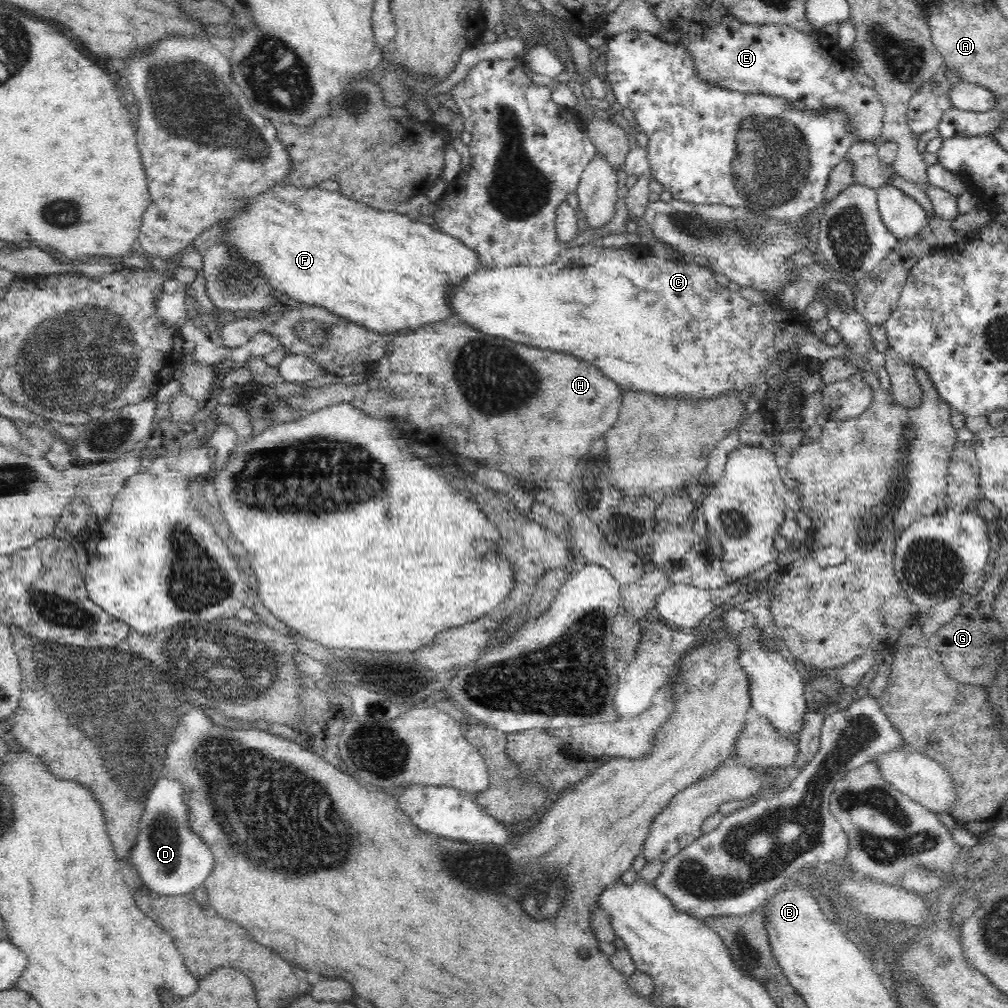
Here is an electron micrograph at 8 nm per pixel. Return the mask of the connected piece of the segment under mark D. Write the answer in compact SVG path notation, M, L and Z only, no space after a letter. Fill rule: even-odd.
M162 768L162 776L159 776L153 784L141 808L141 817L136 826L137 841L129 852L129 860L136 867L144 886L165 897L183 895L203 886L212 874L215 864L210 847L190 829L190 814L188 814L188 806L184 804L182 794L184 794L182 784L178 780L166 777L166 769Z

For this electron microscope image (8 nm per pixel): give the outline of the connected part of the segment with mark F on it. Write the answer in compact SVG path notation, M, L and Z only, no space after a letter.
M286 182L276 184L276 186L270 186L266 192L258 194L254 198L248 198L246 210L242 210L240 214L234 214L232 218L222 220L222 222L229 224L228 234L226 237L221 238L222 241L234 251L234 257L240 257L240 259L246 259L248 263L252 263L252 270L256 271L260 277L268 279L268 283L270 283L270 287L274 289L274 292L287 294L292 300L297 300L310 306L324 307L325 310L328 310L335 316L348 319L381 335L395 333L401 328L416 329L426 324L432 324L450 318L452 316L450 301L448 301L450 288L452 286L458 286L470 274L474 274L476 270L483 268L480 264L480 257L478 257L478 253L474 249L468 248L468 245L462 243L461 240L444 234L435 226L420 221L413 221L406 213L401 213L397 209L388 210L388 212L376 210L363 202L346 198L338 191L330 192L324 189L318 189L317 185L310 188L296 188L294 185Z

